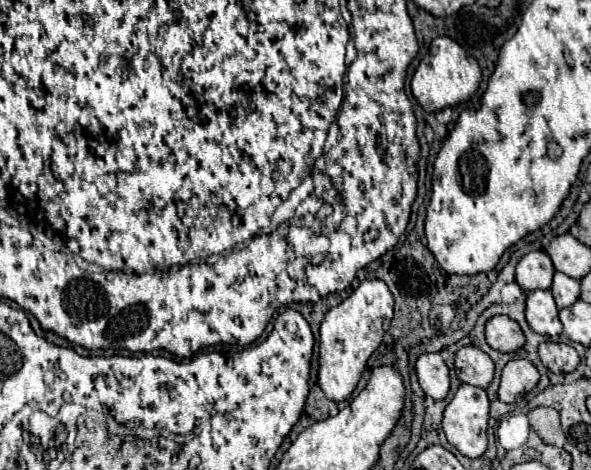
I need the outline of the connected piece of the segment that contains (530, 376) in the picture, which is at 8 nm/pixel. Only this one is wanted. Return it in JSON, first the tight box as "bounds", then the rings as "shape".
{"bounds":[499,359,539,403],"shape":[[[511,359],[503,367],[499,383],[499,399],[503,403],[515,403],[527,391],[531,391],[539,381],[539,371],[527,359]]]}

